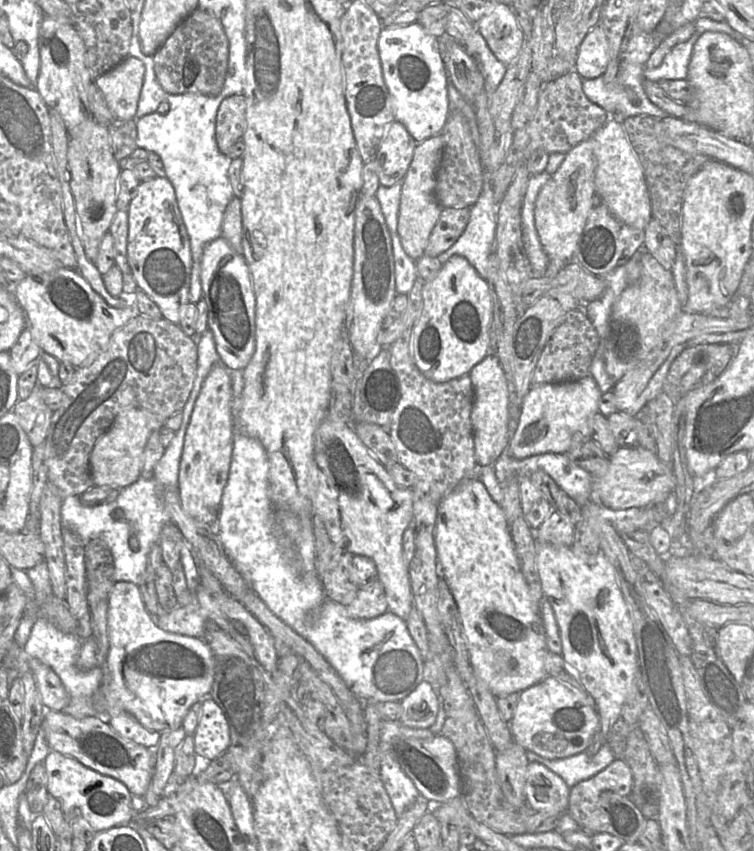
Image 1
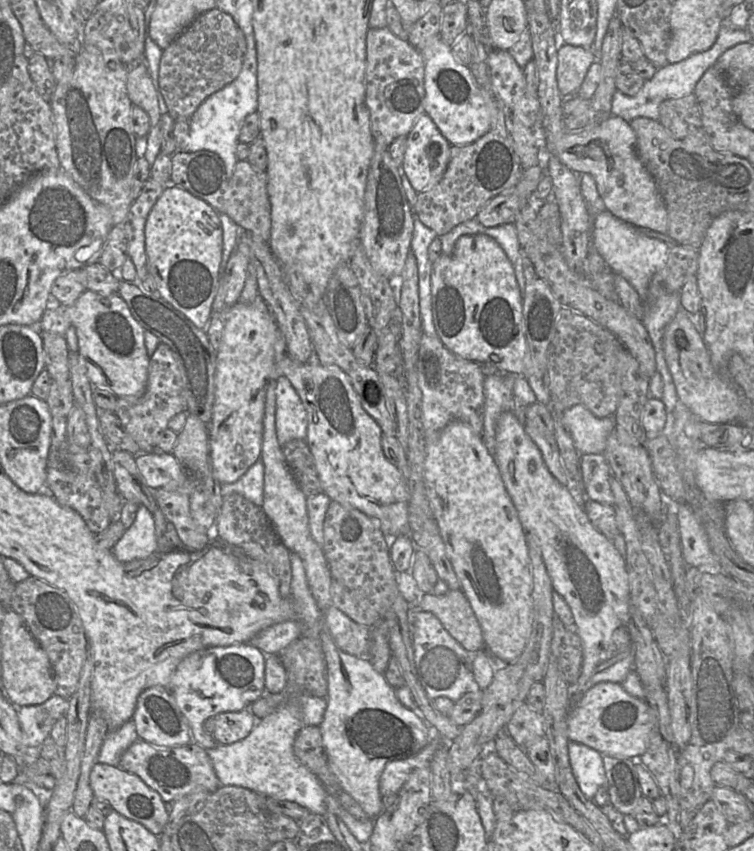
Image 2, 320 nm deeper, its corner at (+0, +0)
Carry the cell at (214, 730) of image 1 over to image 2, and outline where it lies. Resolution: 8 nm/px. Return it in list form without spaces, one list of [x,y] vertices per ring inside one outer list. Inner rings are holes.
[[[248,709],[219,713],[214,718],[212,737],[221,745],[229,745],[246,738],[258,722]]]

